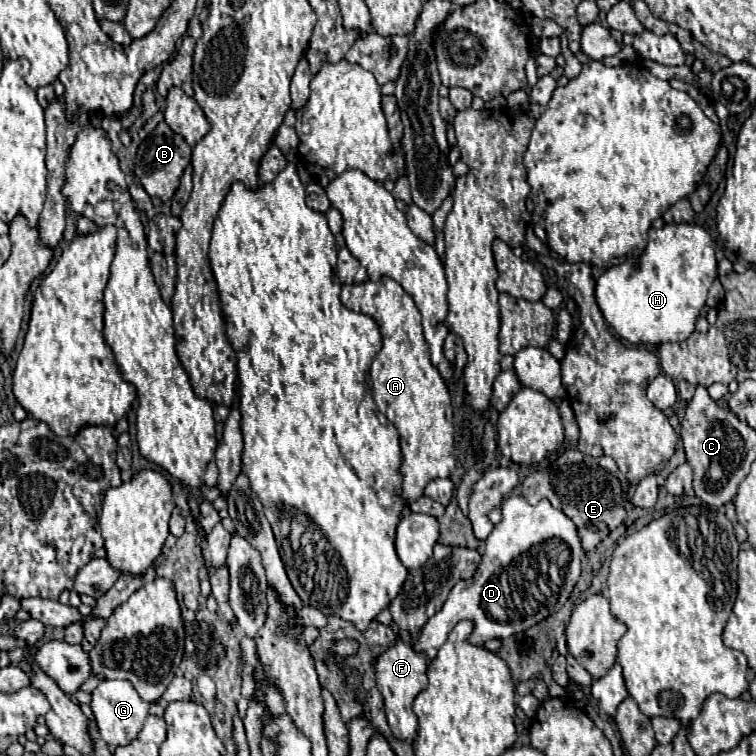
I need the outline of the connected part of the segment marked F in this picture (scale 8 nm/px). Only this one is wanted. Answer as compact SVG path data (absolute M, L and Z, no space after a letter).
M397 638L395 644L389 650L379 654L377 664L375 664L377 686L379 686L379 692L383 694L383 700L385 700L385 712L387 712L391 732L397 740L403 740L403 742L409 742L409 744L417 738L417 716L411 710L411 704L413 704L415 696L427 684L425 670L427 670L427 658L421 656L421 652L415 652L401 638Z

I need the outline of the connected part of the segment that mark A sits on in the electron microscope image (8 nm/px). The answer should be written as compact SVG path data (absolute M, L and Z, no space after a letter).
M381 278L379 282L363 282L363 284L355 284L355 286L345 286L345 304L347 308L351 308L353 302L353 310L359 310L367 316L371 316L379 328L381 328L381 336L383 336L383 348L377 352L373 364L371 364L371 382L373 382L373 400L377 404L377 408L395 424L395 428L399 430L401 436L401 454L403 454L403 462L401 462L401 476L403 476L403 484L401 484L401 498L405 502L405 510L407 504L421 498L423 496L423 488L435 480L435 478L447 478L451 474L451 470L455 468L455 426L453 426L453 410L451 410L451 396L449 390L439 374L439 370L431 364L429 360L429 344L423 336L423 326L421 326L421 314L413 302L413 298L401 288L401 284L397 284L393 278Z

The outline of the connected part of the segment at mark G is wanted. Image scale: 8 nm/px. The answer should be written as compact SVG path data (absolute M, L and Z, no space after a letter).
M103 680L93 690L91 696L93 696L91 708L93 708L95 720L97 720L99 732L111 750L115 750L121 744L129 744L129 740L133 740L133 736L137 736L141 732L145 716L149 714L149 702L145 702L137 694L137 690L133 688L133 684L129 680Z

